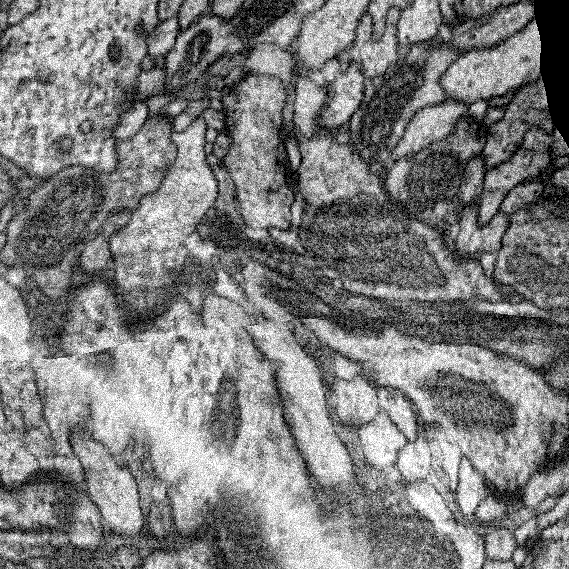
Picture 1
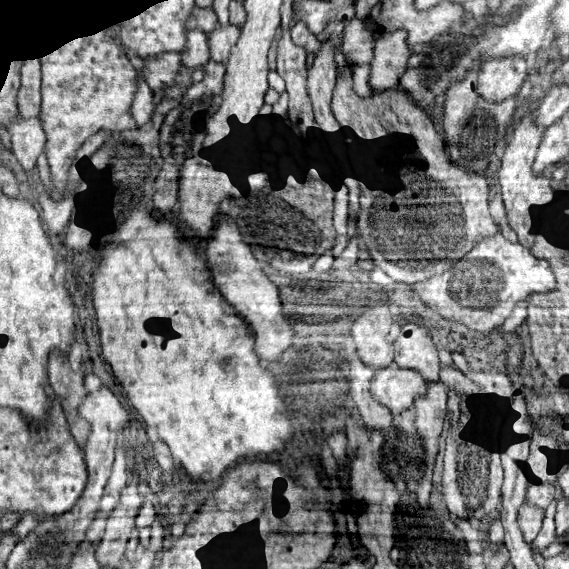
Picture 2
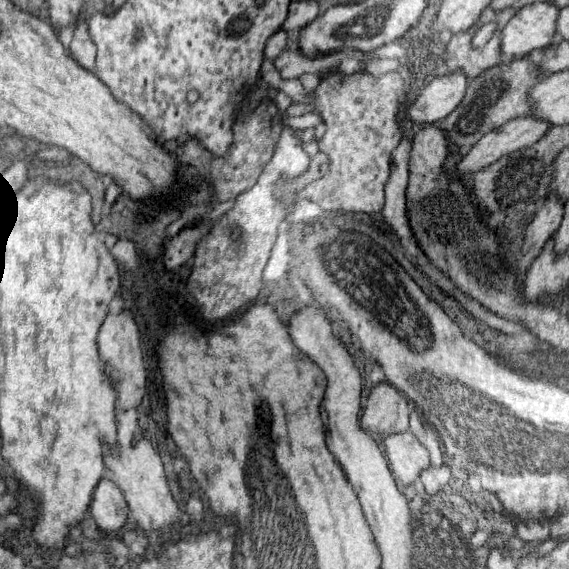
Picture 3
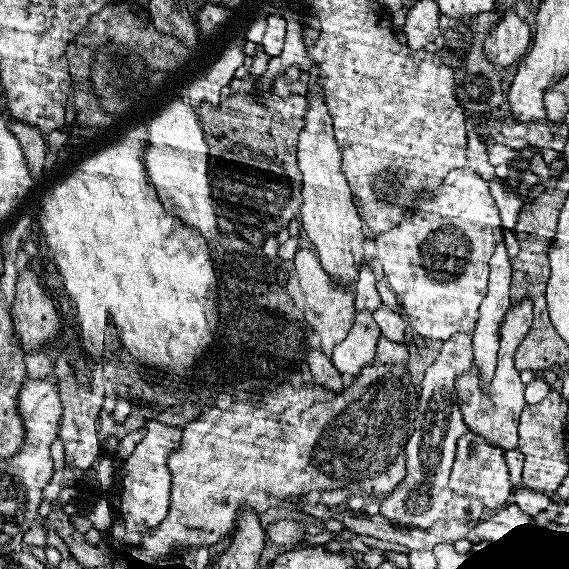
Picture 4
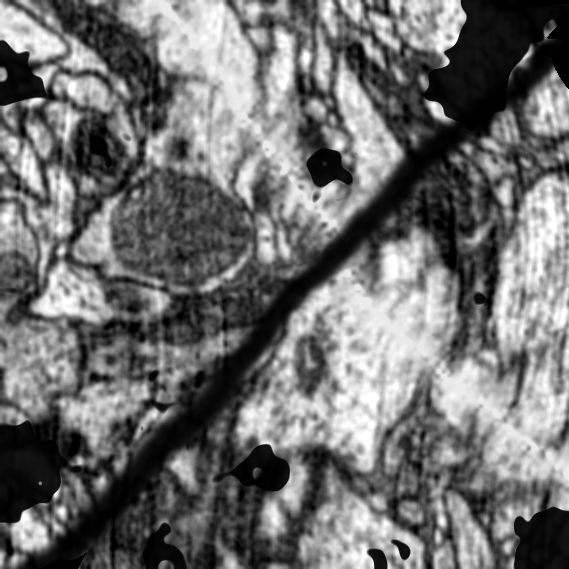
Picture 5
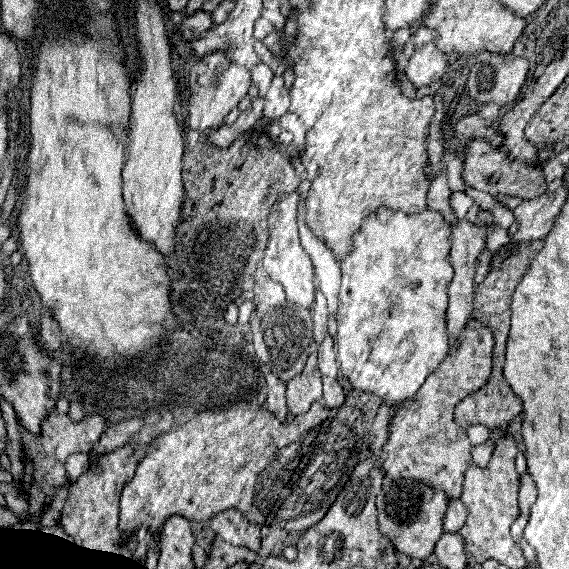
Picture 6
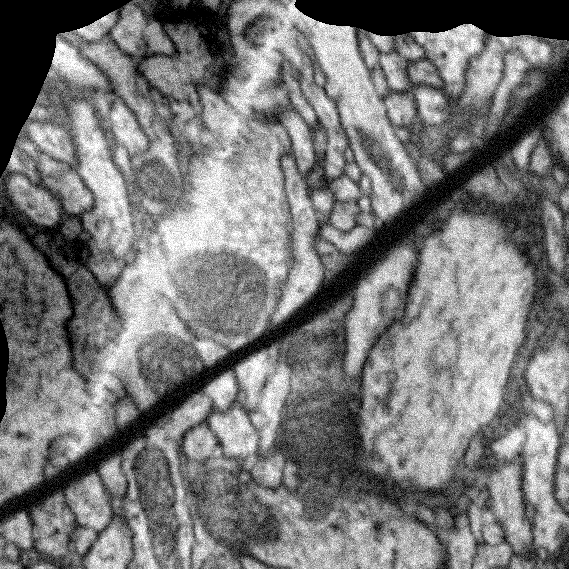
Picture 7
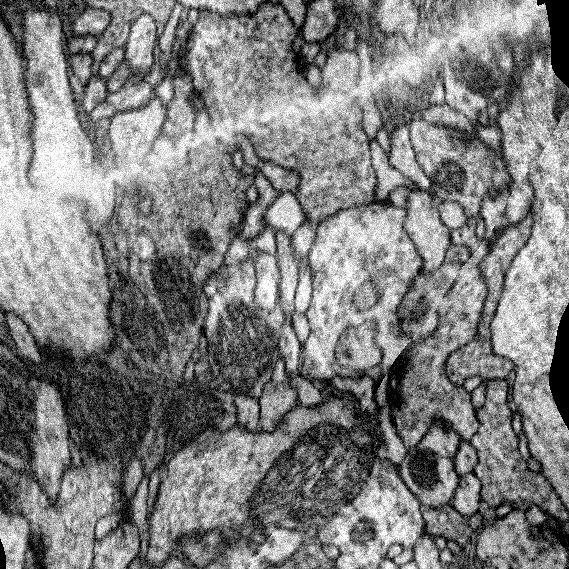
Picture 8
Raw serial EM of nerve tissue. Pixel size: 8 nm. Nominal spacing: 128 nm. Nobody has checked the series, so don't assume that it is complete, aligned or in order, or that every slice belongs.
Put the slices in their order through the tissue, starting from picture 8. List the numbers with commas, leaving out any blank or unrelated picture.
8, 6, 4, 7, 2, 5, 1, 3

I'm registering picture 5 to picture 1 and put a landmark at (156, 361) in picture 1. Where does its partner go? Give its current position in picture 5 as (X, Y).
(378, 338)

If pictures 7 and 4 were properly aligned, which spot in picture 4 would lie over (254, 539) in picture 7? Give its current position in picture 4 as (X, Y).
(347, 462)

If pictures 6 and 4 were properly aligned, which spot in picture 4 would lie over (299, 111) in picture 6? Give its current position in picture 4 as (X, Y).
(303, 64)

